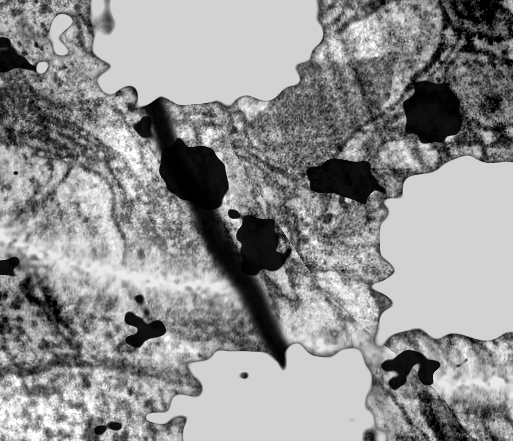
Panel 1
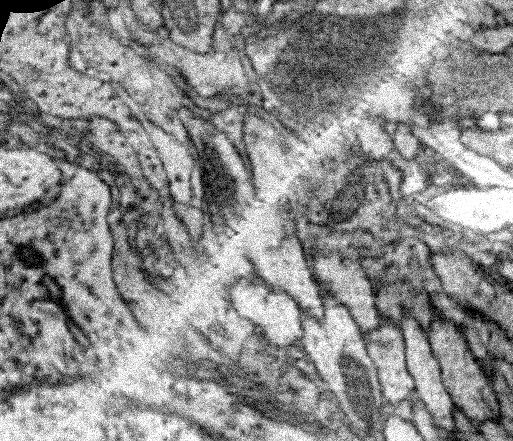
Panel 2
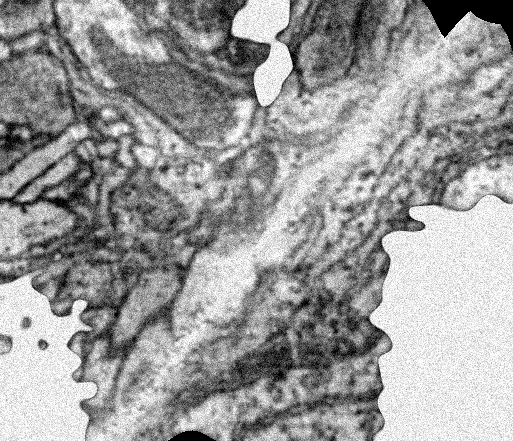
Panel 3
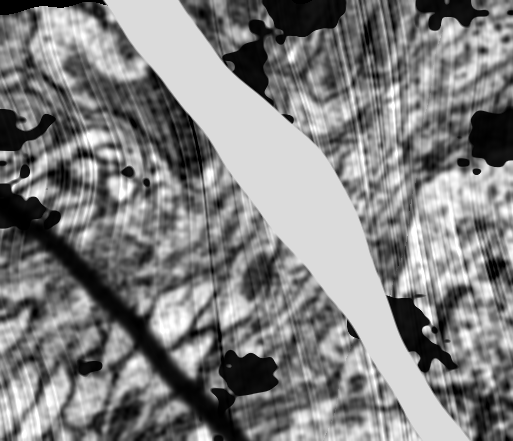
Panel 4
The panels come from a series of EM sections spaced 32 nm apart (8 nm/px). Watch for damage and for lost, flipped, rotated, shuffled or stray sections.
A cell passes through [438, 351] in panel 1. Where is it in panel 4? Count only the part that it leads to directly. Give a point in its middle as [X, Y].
[57, 389]

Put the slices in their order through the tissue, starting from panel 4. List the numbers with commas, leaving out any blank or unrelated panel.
4, 3, 2, 1

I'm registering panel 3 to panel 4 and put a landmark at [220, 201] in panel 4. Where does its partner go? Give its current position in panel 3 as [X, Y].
[246, 159]

